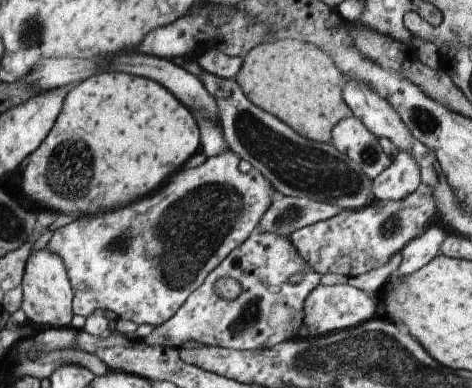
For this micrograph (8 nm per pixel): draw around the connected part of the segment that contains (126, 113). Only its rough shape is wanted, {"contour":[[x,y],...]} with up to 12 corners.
{"contour":[[104,71],[29,155],[33,209],[152,193],[200,143],[189,108]]}

